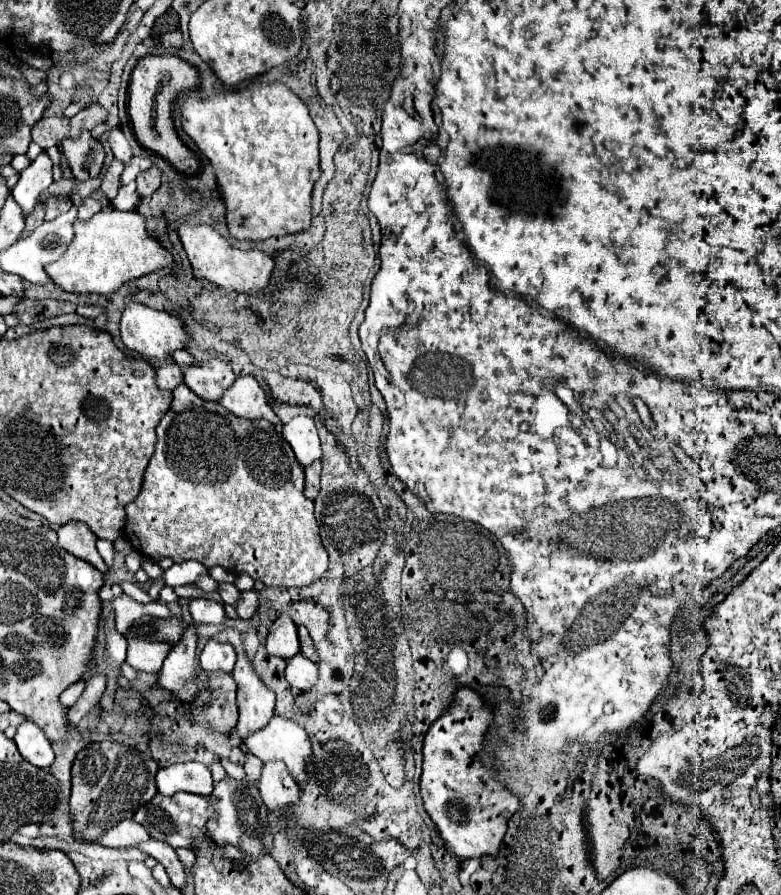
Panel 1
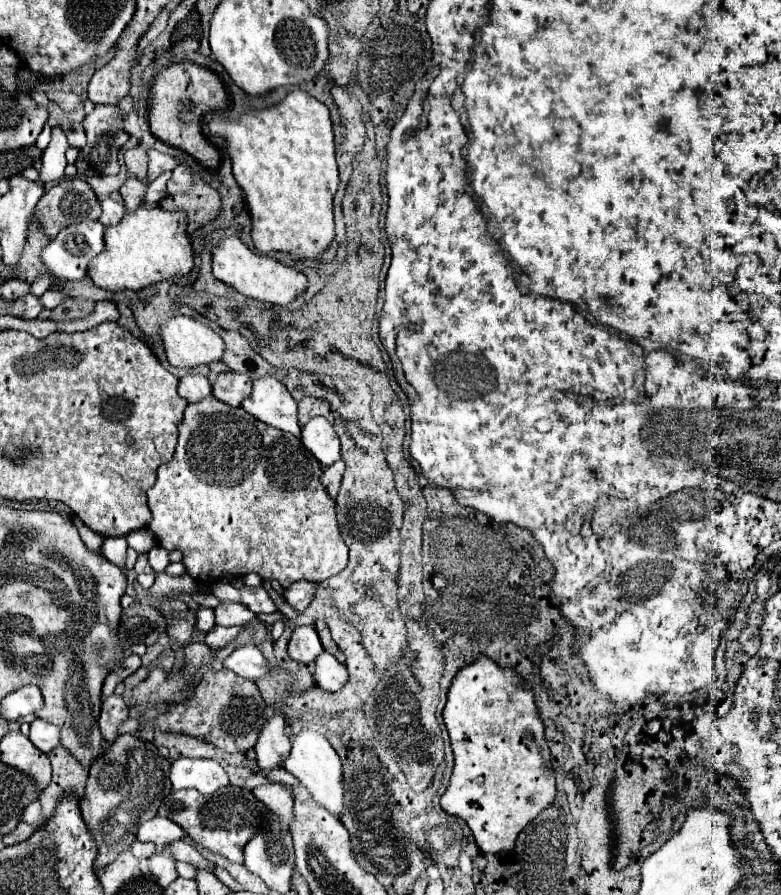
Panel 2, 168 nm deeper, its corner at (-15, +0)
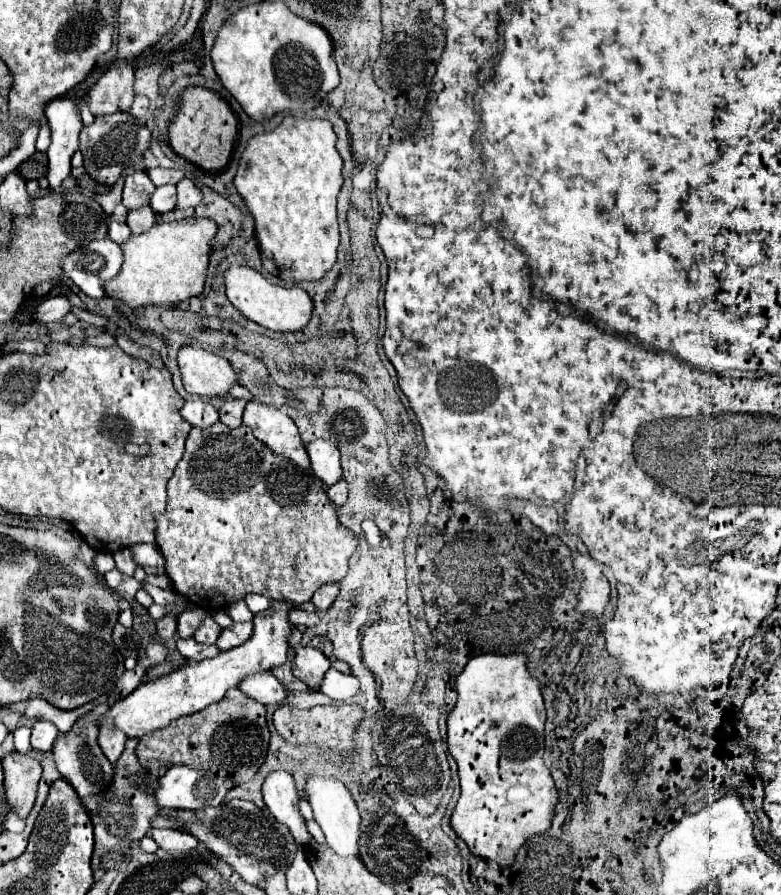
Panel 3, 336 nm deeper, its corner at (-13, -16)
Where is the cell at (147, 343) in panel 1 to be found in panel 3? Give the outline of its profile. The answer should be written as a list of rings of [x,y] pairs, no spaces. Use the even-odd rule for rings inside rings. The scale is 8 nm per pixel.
[[[182,346],[178,350],[178,368],[186,392],[204,398],[226,396],[236,384],[236,372],[230,362],[198,346]]]

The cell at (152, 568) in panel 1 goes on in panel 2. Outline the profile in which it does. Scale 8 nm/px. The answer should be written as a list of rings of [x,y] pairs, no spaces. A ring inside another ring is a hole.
[[[154,546],[148,552],[148,564],[154,568],[154,572],[164,572],[164,568],[170,564],[168,550],[164,550],[162,546]]]

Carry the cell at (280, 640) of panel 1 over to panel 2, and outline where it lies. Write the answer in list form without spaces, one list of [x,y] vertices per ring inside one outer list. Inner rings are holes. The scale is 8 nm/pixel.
[[[298,626],[292,632],[290,644],[288,644],[288,654],[292,660],[302,662],[302,664],[312,664],[320,652],[324,652],[320,638],[314,630],[314,626]]]

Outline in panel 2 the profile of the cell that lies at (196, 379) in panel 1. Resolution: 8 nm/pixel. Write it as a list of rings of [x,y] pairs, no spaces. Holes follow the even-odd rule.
[[[226,372],[226,374],[220,374],[216,378],[216,382],[212,384],[214,388],[214,396],[228,404],[228,406],[240,406],[244,398],[250,396],[252,392],[252,380],[248,376],[242,376],[238,372]]]

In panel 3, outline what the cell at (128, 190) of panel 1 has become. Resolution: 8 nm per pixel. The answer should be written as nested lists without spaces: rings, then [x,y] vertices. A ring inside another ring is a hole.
[[[160,186],[150,198],[150,208],[154,214],[164,214],[176,206],[176,186]]]

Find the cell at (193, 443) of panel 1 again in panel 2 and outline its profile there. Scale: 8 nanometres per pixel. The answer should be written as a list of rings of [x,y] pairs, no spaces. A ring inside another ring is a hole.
[[[210,396],[198,404],[188,404],[188,408],[184,412],[184,420],[180,422],[178,430],[180,430],[180,436],[178,436],[174,458],[158,468],[158,480],[148,490],[148,506],[152,512],[152,522],[148,528],[154,532],[158,546],[162,546],[166,550],[180,550],[182,552],[182,556],[184,556],[182,564],[184,564],[186,572],[196,582],[210,586],[210,584],[216,584],[226,574],[238,578],[238,576],[246,576],[250,572],[256,572],[262,580],[278,580],[284,588],[288,588],[290,584],[294,584],[298,580],[324,582],[330,576],[336,576],[348,564],[348,546],[344,544],[344,540],[340,536],[340,528],[338,528],[338,520],[336,520],[336,502],[330,498],[330,494],[326,492],[326,488],[320,482],[322,466],[304,448],[304,444],[296,436],[276,430],[276,428],[256,420],[254,416],[244,412],[242,408],[232,408],[232,406],[216,400],[214,396]]]

